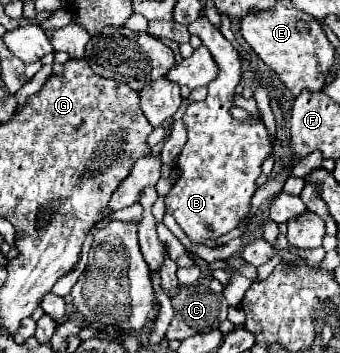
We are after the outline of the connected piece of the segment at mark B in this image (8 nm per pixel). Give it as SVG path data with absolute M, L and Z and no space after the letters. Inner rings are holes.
M205 16L197 18L187 28L203 40L203 46L219 66L219 74L215 82L209 84L209 96L203 102L189 104L183 116L189 140L177 160L181 174L165 196L165 212L171 212L191 242L203 242L219 238L239 226L239 218L249 210L251 194L255 192L255 178L261 174L261 164L273 154L273 148L271 134L259 116L253 116L251 122L241 122L229 116L231 100L241 78L239 52ZM227 58L235 58L239 64L229 64Z

